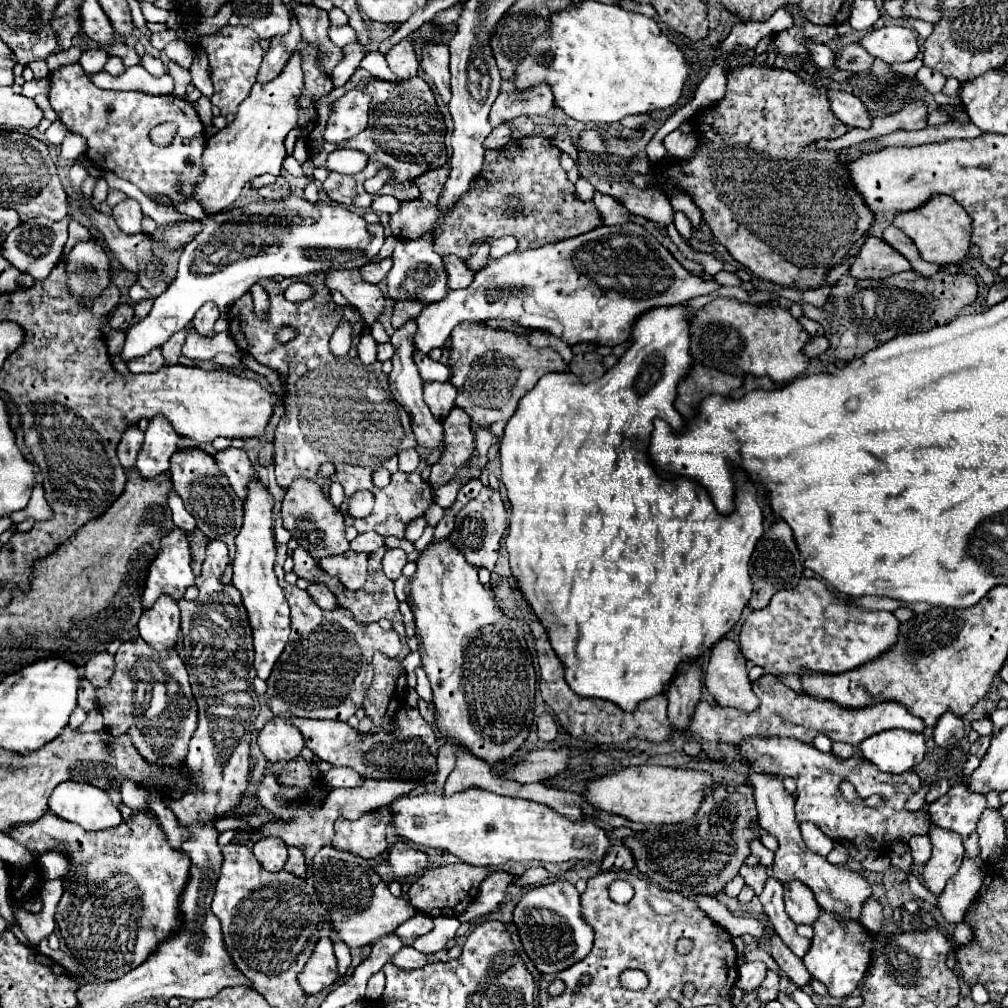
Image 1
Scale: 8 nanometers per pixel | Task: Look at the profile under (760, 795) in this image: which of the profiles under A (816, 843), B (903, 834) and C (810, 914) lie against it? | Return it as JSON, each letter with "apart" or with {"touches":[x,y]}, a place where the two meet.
{"A":{"touches":[805,843]},"B":{"touches":[765,772]},"C":{"touches":[807,886]}}

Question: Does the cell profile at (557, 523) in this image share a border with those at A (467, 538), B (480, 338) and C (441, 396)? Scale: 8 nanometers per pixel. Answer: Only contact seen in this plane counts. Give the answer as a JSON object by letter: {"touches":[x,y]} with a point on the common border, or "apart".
{"A":{"touches":[507,521]},"B":{"touches":[533,388]},"C":"apart"}

